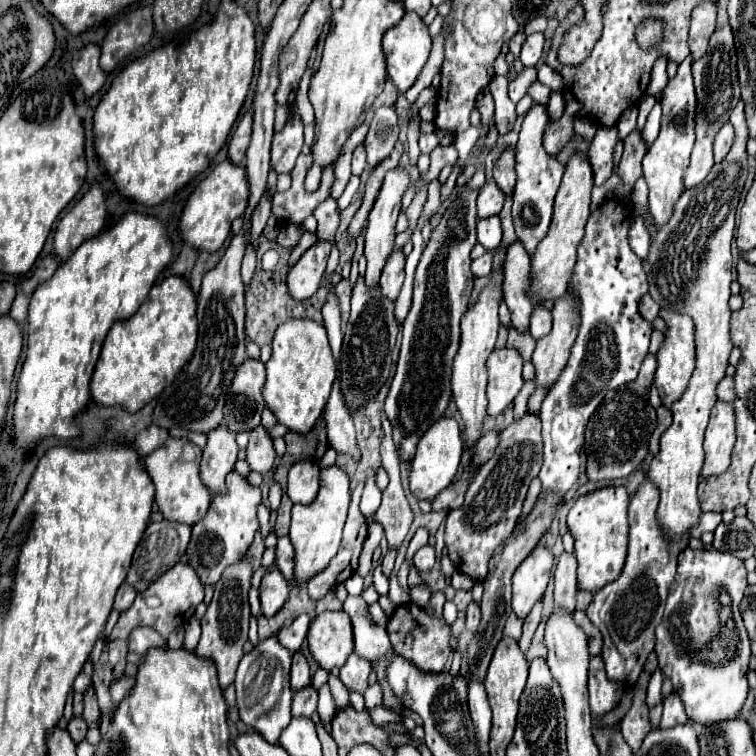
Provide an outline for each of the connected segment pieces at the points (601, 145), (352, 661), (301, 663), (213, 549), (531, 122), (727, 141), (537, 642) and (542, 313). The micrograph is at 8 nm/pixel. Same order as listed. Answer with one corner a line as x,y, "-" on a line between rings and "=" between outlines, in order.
605,126
597,128
597,134
595,134
589,154
587,154
591,168
593,168
593,176
595,176
595,186
601,186
611,176
613,152
615,152
617,140
619,140
619,132
615,126
613,128
605,128
=
355,652
347,658
345,666
341,668
341,682
347,686
349,692
365,692
367,690
367,678
369,678
369,672
371,672
371,662
367,662
365,658
357,656
=
293,652
293,664
291,664
291,688
299,690
303,686
311,684
311,674
309,674
309,664
303,652
=
231,472
225,478
225,488
227,488
225,492
213,496
207,514
193,524
191,542
187,546
189,566
195,568
203,584
215,584
221,572
229,564
235,564
247,552
259,528
255,510
257,510
257,504
261,502
261,488
253,486
251,482
247,482
247,478
241,478
235,472
=
533,104
533,108
527,112
527,116
523,120
523,126
519,132
519,142
515,146
517,184
513,190
513,226
515,226
517,240
525,246
529,256
537,250
537,244
545,238
545,234
549,230
551,216
553,216
553,198
555,198
555,192
557,192
557,188
561,184
561,176
563,176
563,164
557,160
557,156
547,154
543,148
543,134
545,134
545,128
549,122
551,120
547,116
547,110
539,104
=
725,122
723,128
717,132
715,146
713,146
715,162
721,162
721,160
727,156
729,148
731,148
731,144
733,144
733,138
735,138
735,134
733,134
733,126
731,126
731,122
=
545,618
541,620
541,624
539,624
539,628
537,628
535,636
533,636
533,642
531,642
531,646
529,646
529,652
527,652
527,660
529,660
529,662
531,662
533,658
537,658
537,656
541,656
541,658
545,658
545,656
547,656
547,652
545,652
545,638
543,638
543,630
545,630
=
539,306
537,310
533,310
533,316
531,316
531,326
529,326
529,332
535,340
543,338
545,334
549,334
551,330
551,314
545,306

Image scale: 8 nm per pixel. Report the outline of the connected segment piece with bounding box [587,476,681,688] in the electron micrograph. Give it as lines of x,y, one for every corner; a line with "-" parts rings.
645,476
645,480
639,484
637,492
631,496
631,504
629,504
629,550
627,550
627,560
623,566
623,572
617,580
613,580
611,584
603,586
601,590
597,590
593,594
593,602
587,608
587,616
589,620
601,630
603,634
603,650
601,656
607,664
607,676
615,678
619,682
623,682
625,688
633,686
643,670
643,664
649,656
649,652
653,652
655,646
655,628
663,618
663,610
665,610
665,600
669,594
669,584
673,584
673,576
677,572
677,556
681,552
681,546
673,546
667,548
663,544
663,538
659,534
659,526
655,520
655,510
659,504
659,488

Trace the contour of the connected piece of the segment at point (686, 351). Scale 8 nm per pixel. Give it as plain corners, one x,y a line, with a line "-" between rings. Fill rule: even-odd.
661,310
661,318
667,322
665,342
657,352
657,372
655,372
655,386
659,390
661,402
665,408
671,408
673,402
681,398
687,388
687,382
695,368
695,326
693,320
685,314
673,314
669,310

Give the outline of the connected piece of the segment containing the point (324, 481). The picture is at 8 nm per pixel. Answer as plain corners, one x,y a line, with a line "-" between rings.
333,464
327,468
321,468
319,474
319,494
317,498
307,506
293,506
291,510
291,532
289,538
295,546
295,580
303,582
321,572
329,560
337,554
341,544
341,530
347,518
347,508
351,500
351,486
349,476
345,468

